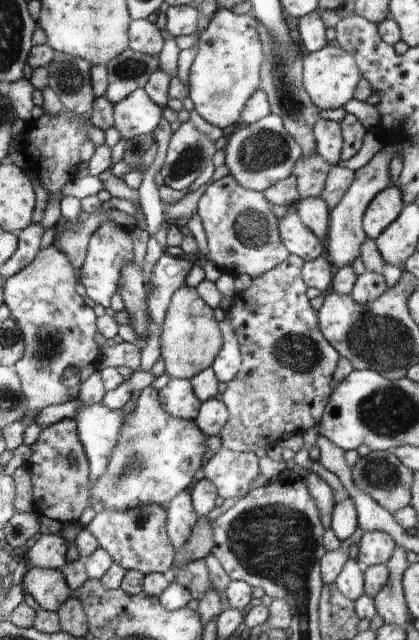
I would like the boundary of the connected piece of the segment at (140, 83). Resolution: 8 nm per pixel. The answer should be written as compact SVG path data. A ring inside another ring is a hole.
M129 46L122 55L107 64L108 86L105 97L112 104L122 102L128 95L144 88L156 68L159 68L159 58L136 52Z

